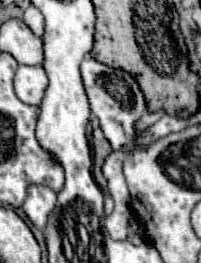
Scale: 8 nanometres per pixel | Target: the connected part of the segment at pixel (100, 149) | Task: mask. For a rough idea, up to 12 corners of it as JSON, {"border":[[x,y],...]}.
{"border":[[94,143],[94,179],[106,181],[102,175],[104,157],[112,153],[112,147]]}

